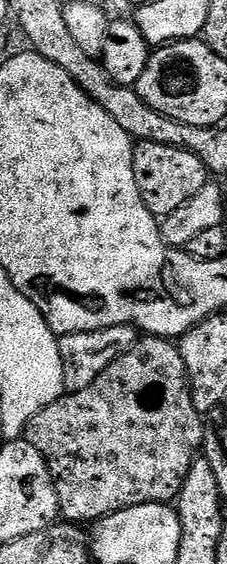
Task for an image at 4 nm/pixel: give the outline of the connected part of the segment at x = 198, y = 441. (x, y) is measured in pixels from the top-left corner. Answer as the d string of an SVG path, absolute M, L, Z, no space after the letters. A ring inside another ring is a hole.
M145 335L137 340L135 347L131 347L131 351L127 351L127 355L115 359L115 363L111 363L111 367L107 367L107 371L103 371L103 375L99 375L99 379L95 379L95 383L91 383L91 387L83 387L83 391L63 395L55 403L43 407L43 411L39 411L39 415L35 415L31 419L23 437L24 440L33 444L35 451L39 451L39 455L43 455L43 459L47 463L49 474L55 483L60 516L66 522L92 523L106 517L108 513L114 513L127 507L135 507L143 503L176 502L177 497L181 494L183 483L187 479L187 471L191 471L191 463L202 452L205 443L205 427L203 414L198 411L191 399L189 376L183 367L183 355L180 348L172 340L164 337Z

